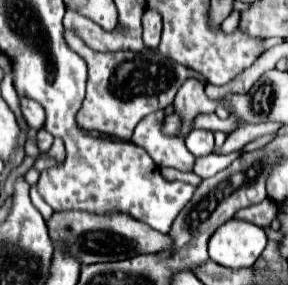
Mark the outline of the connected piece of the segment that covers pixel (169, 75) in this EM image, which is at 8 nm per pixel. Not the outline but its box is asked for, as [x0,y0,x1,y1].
[66,30,208,140]

